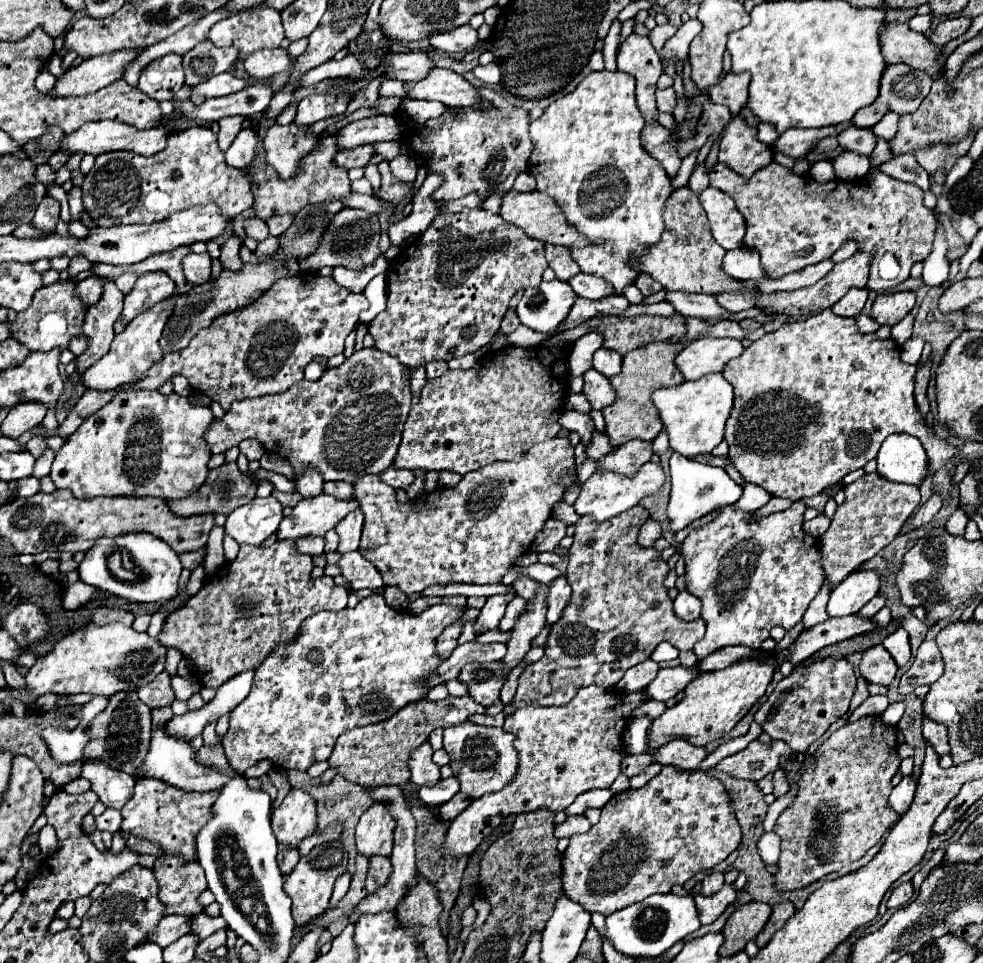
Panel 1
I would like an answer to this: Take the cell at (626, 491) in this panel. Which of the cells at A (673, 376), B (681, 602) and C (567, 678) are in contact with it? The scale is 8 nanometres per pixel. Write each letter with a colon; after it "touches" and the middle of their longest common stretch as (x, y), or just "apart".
A: apart
B: apart
C: touches (609, 518)

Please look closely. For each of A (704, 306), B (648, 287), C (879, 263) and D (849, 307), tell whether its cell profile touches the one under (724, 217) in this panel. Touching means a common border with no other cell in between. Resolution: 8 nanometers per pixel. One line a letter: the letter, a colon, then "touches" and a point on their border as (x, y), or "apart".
A: apart
B: apart
C: touches (735, 207)
D: apart

